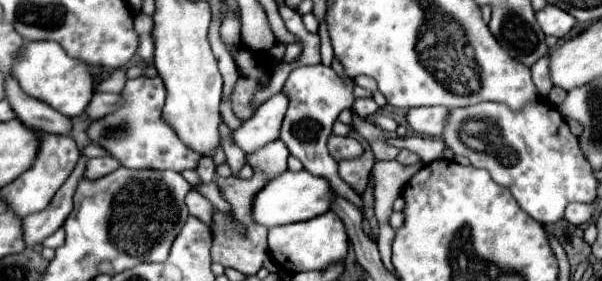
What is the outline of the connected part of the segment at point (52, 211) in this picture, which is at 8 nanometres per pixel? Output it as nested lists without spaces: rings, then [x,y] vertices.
[[[80,157],[76,169],[68,177],[68,181],[58,189],[58,193],[54,195],[48,209],[44,209],[40,213],[32,213],[24,219],[24,243],[26,243],[28,249],[42,243],[48,235],[52,235],[58,227],[62,227],[62,223],[70,215],[72,197],[74,197],[78,179],[82,177],[82,173],[86,169],[86,161],[88,161],[86,157]]]

